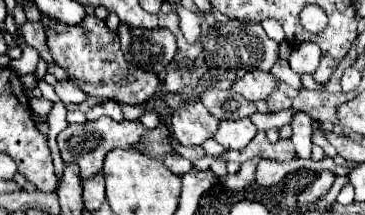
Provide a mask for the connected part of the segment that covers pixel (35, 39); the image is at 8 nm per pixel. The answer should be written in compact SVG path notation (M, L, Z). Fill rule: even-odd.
M27 19L27 21L21 25L21 33L23 33L25 41L39 51L39 55L47 61L47 65L51 65L53 59L51 59L51 53L47 51L47 45L45 45L43 25L41 25L39 21L29 21L29 19Z

